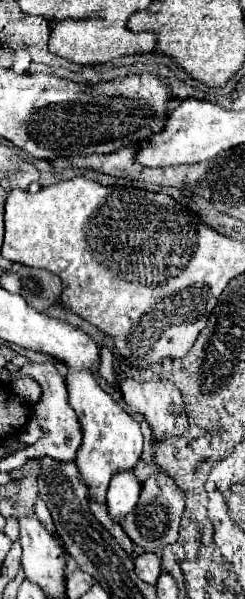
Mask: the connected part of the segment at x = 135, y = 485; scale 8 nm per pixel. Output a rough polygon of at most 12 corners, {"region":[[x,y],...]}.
{"region":[[132,470],[112,476],[106,498],[120,522],[138,502],[142,486]]}

